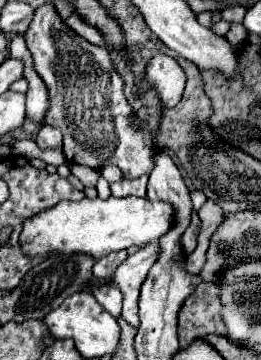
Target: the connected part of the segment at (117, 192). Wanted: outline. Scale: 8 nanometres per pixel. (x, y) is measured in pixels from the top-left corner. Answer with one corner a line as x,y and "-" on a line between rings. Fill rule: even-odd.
140,176
136,180
120,180
110,186
112,196
114,198
126,198
126,196
144,198
146,196
146,182
148,182
148,176

